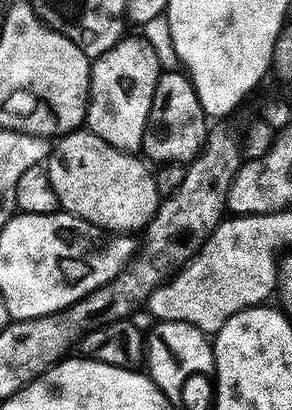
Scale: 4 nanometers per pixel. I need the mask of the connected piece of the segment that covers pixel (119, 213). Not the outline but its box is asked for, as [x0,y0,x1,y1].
[47,132,159,234]

